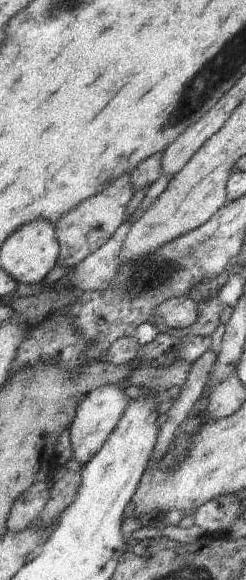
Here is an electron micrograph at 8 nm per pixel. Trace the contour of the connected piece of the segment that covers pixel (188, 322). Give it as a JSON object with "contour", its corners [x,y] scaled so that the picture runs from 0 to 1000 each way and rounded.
{"contour":[[[748,510],[663,519],[634,540],[663,557],[720,569],[780,564],[805,550],[801,522]]]}

